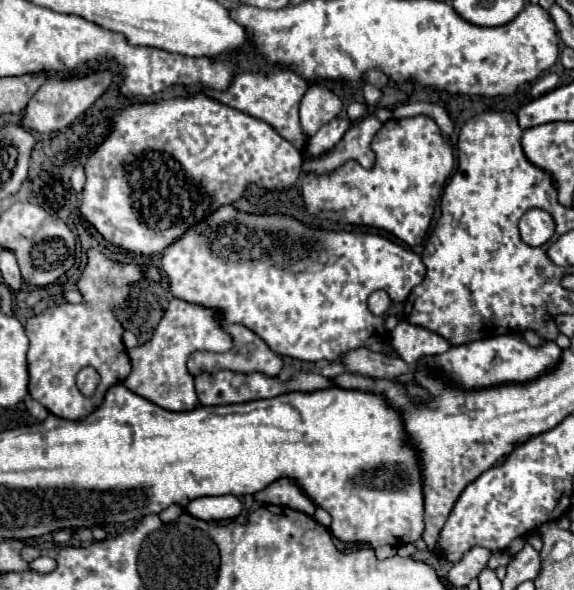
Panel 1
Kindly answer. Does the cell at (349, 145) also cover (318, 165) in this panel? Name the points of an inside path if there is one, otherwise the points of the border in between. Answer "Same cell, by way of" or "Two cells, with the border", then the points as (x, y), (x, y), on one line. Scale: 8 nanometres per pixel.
Same cell, by way of (345, 154)

